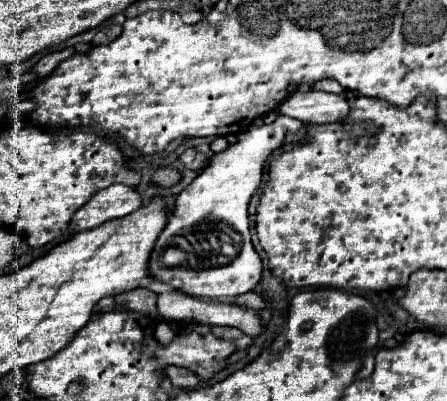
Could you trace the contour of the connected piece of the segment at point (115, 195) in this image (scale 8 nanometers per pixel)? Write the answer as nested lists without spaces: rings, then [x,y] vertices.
[[[110,185],[76,211],[70,229],[84,231],[116,217],[124,217],[142,205],[142,197],[128,185]]]

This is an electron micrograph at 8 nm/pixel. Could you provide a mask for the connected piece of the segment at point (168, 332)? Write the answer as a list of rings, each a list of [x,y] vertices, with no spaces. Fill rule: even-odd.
[[[165,321],[158,322],[158,325],[156,325],[156,339],[160,341],[160,343],[170,343],[172,339],[174,339],[174,331],[172,331],[172,327],[169,323]]]

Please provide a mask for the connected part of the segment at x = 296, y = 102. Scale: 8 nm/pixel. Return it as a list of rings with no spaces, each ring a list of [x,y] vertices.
[[[308,91],[308,93],[294,93],[290,95],[278,109],[276,115],[288,115],[304,125],[310,123],[332,123],[342,121],[348,115],[350,107],[344,95]]]

